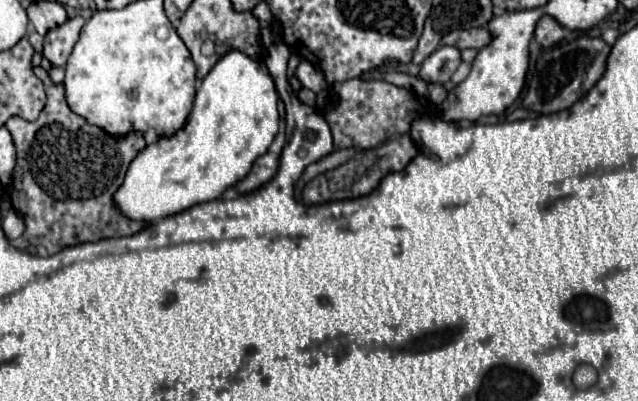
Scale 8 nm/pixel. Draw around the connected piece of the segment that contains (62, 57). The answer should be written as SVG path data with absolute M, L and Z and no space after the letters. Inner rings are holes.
M74 17L74 19L68 19L64 25L46 33L42 53L54 67L64 67L66 65L84 23L86 21L82 17Z

